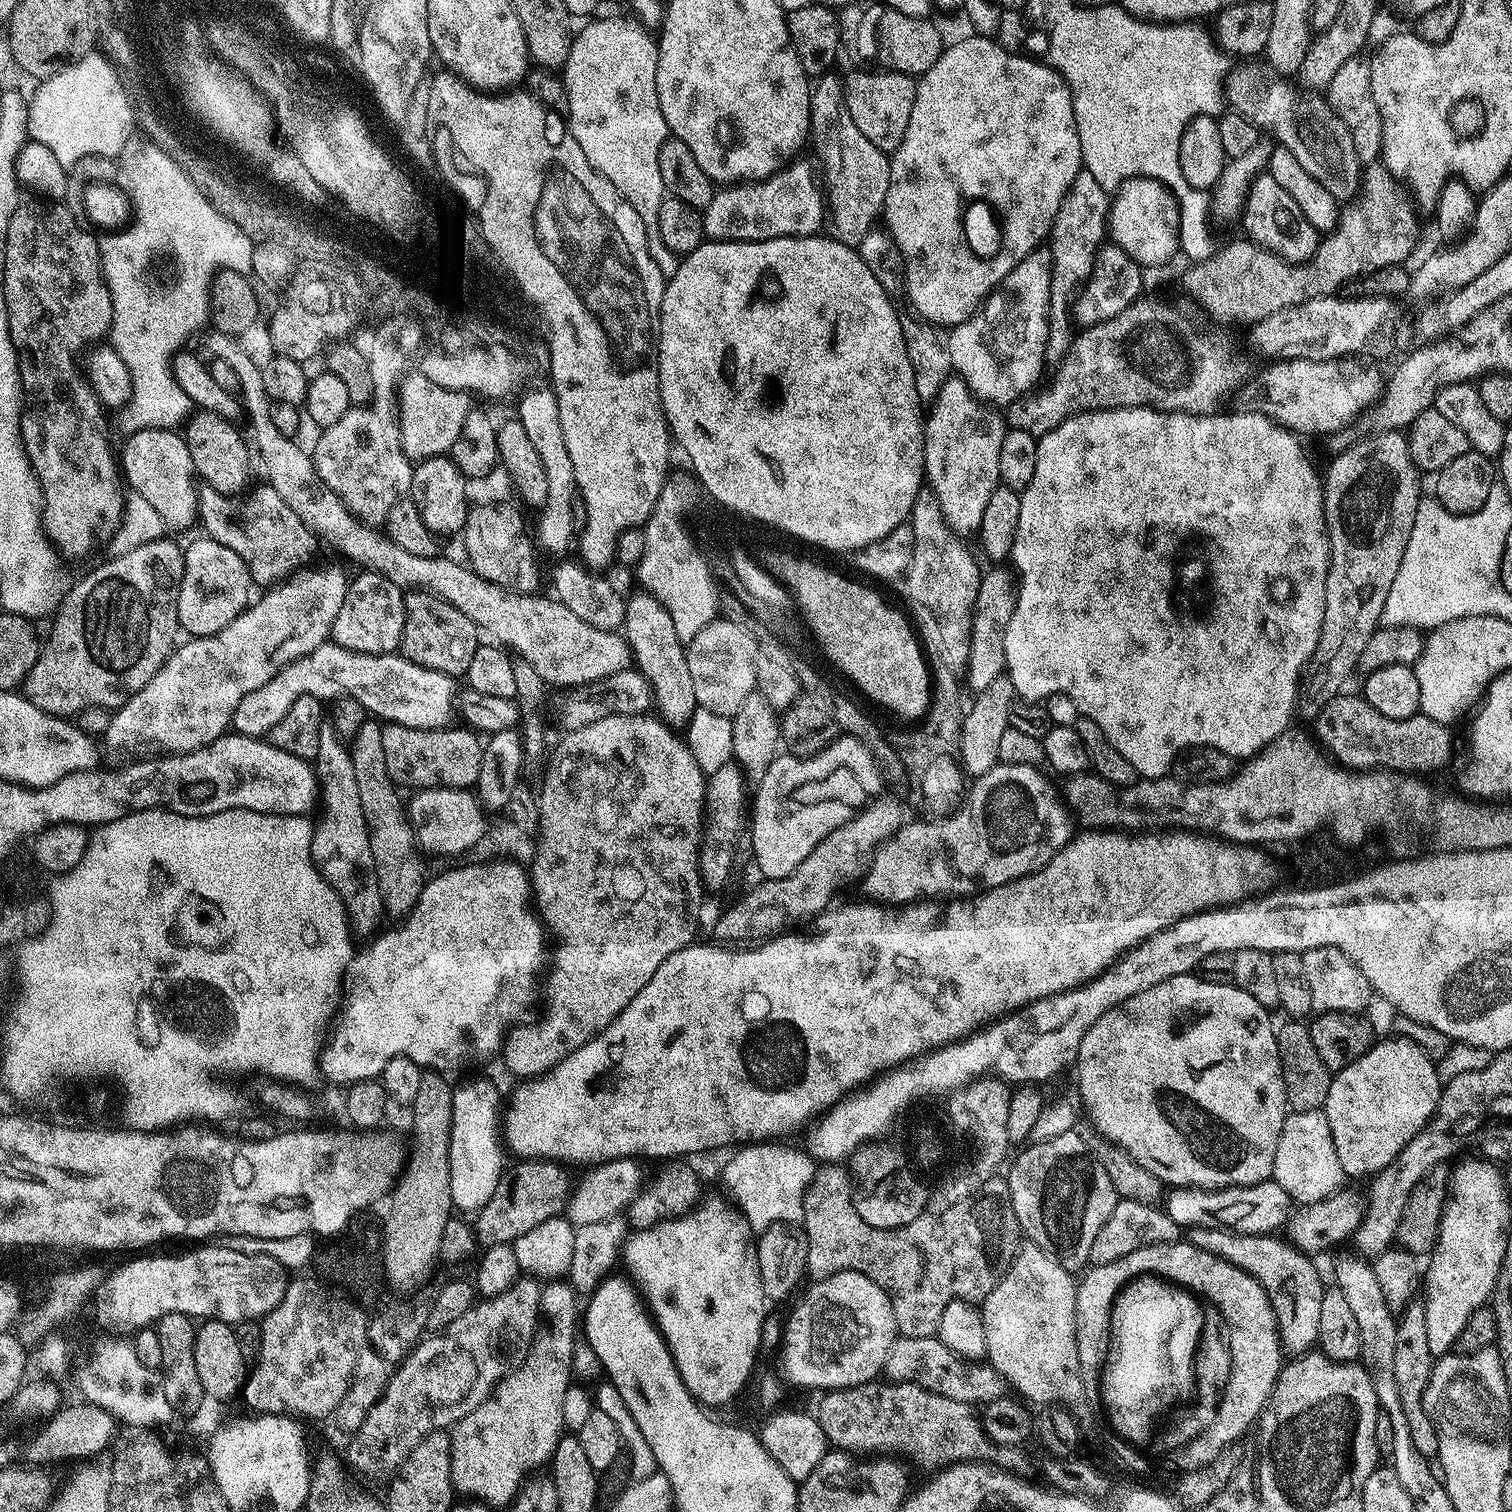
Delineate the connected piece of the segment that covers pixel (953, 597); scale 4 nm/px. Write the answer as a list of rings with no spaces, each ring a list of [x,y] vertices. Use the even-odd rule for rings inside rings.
[[[921,488],[918,498],[914,498],[910,523],[914,530],[914,558],[903,581],[904,596],[909,602],[907,611],[919,610],[915,623],[931,675],[940,679],[939,687],[951,698],[952,688],[961,691],[968,671],[972,615],[982,567],[964,545],[967,543],[945,522],[942,506],[938,506],[931,488]]]

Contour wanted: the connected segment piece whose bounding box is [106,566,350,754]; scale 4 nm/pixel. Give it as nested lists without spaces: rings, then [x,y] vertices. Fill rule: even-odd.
[[[312,566],[307,570],[294,572],[287,580],[269,587],[265,591],[268,593],[257,604],[256,601],[249,603],[243,614],[238,618],[234,618],[234,622],[230,622],[230,626],[218,630],[213,636],[197,636],[185,639],[185,644],[182,645],[183,643],[181,643],[173,651],[172,655],[165,662],[164,667],[158,670],[158,674],[154,674],[154,678],[150,678],[150,682],[146,682],[146,686],[142,686],[142,690],[138,690],[138,694],[131,696],[120,708],[112,712],[112,721],[106,733],[106,740],[109,740],[116,748],[124,748],[127,744],[136,744],[139,740],[145,740],[148,744],[157,744],[158,747],[164,748],[160,750],[163,750],[165,753],[179,754],[198,750],[202,746],[214,742],[218,737],[225,735],[232,723],[232,709],[238,706],[238,702],[242,702],[242,698],[246,698],[246,694],[251,694],[254,690],[258,690],[258,686],[266,686],[266,682],[270,682],[270,678],[274,678],[274,674],[278,674],[278,670],[282,670],[290,662],[310,654],[310,650],[318,650],[318,646],[322,646],[331,637],[334,618],[338,618],[338,610],[342,610],[342,602],[348,593],[350,580],[349,577],[344,577],[342,573],[335,572],[332,568],[316,567]]]

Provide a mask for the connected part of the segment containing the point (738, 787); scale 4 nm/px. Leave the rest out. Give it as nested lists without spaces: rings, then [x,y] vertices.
[[[729,762],[719,770],[714,770],[704,781],[704,817],[702,819],[702,839],[700,842],[700,883],[709,893],[720,892],[732,874],[732,858],[736,852],[736,831],[746,820],[746,800],[744,804],[744,784],[746,778],[734,762]]]

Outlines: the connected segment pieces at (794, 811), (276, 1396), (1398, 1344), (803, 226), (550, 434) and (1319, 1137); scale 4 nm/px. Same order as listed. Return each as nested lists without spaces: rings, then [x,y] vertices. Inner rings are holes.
[[[837,735],[836,739],[823,748],[816,756],[794,756],[791,754],[777,755],[774,762],[770,762],[770,770],[762,774],[762,778],[755,785],[756,801],[750,804],[750,824],[752,820],[752,856],[756,859],[756,868],[763,879],[786,878],[800,862],[832,830],[842,826],[847,820],[869,803],[870,797],[881,795],[882,777],[868,748],[853,736]],[[860,776],[868,776],[868,792],[860,781]]]
[[[293,1279],[288,1285],[288,1289],[284,1292],[282,1302],[278,1302],[278,1306],[274,1306],[274,1310],[270,1310],[268,1315],[259,1321],[260,1327],[260,1357],[256,1360],[256,1365],[251,1365],[250,1371],[246,1376],[246,1383],[242,1389],[243,1399],[248,1399],[248,1404],[253,1413],[256,1414],[287,1414],[293,1418],[301,1418],[300,1416],[309,1416],[310,1419],[330,1417],[335,1407],[343,1398],[348,1383],[354,1370],[355,1360],[358,1359],[360,1352],[365,1347],[368,1339],[368,1323],[369,1317],[364,1317],[364,1312],[351,1299],[347,1304],[336,1304],[336,1300],[328,1300],[328,1296],[324,1296],[325,1285],[319,1279],[316,1280],[295,1280]]]
[[[1414,1302],[1399,1317],[1394,1338],[1394,1382],[1398,1385],[1398,1398],[1402,1398],[1402,1411],[1406,1414],[1406,1422],[1410,1426],[1410,1442],[1414,1442],[1414,1450],[1423,1456],[1432,1458],[1438,1450],[1438,1434],[1436,1424],[1424,1409],[1424,1391],[1430,1382],[1434,1357],[1430,1350],[1430,1342],[1426,1342],[1426,1314],[1424,1305]]]
[[[792,164],[776,172],[773,176],[767,176],[765,180],[753,180],[742,184],[733,184],[731,186],[721,187],[715,194],[714,198],[710,198],[710,206],[702,209],[704,218],[704,235],[709,241],[714,240],[733,240],[734,242],[762,242],[763,240],[773,240],[774,238],[790,238],[791,236],[815,236],[825,227],[826,224],[826,196],[822,191],[821,185],[812,177],[812,168],[808,164]]]
[[[551,387],[536,388],[533,392],[525,391],[519,397],[520,413],[518,419],[534,450],[538,450],[538,458],[542,458],[542,470],[546,470],[546,500],[539,508],[534,528],[534,544],[541,553],[549,552],[550,555],[560,558],[565,555],[568,547],[574,544],[574,528],[572,523],[576,516],[572,513],[572,503],[577,503],[578,489],[574,478],[574,466],[570,463],[570,453],[566,450],[566,438],[562,438],[562,422],[558,422],[558,402]]]
[[[1289,1111],[1287,1118],[1282,1122],[1282,1134],[1278,1138],[1278,1154],[1274,1156],[1271,1179],[1275,1180],[1278,1186],[1282,1186],[1282,1190],[1286,1190],[1286,1194],[1290,1194],[1290,1198],[1297,1205],[1318,1202],[1322,1198],[1341,1191],[1343,1184],[1340,1183],[1345,1183],[1346,1177],[1342,1170],[1342,1162],[1338,1162],[1338,1150],[1334,1148],[1330,1122],[1324,1111]]]

